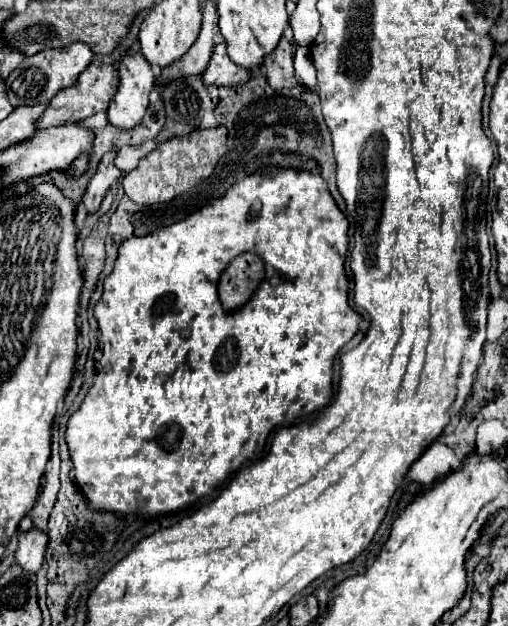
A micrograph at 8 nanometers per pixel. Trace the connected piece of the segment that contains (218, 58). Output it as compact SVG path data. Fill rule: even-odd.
M220 42L214 52L212 52L212 60L204 72L204 82L206 84L216 84L216 86L236 86L236 84L244 84L250 78L250 70L242 68L238 64L234 64L228 58L228 50L226 50L226 42Z

